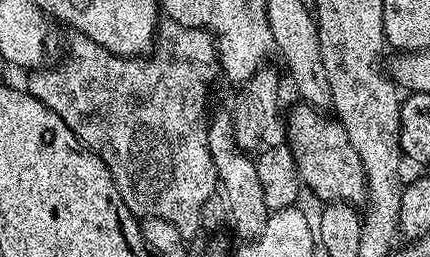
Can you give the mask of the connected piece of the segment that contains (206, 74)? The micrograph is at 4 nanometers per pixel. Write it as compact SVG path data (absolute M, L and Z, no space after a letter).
M171 21L161 22L156 29L155 44L147 57L115 55L104 47L97 47L94 41L90 41L82 34L76 33L71 37L73 39L72 44L68 47L68 60L58 64L57 67L48 65L43 69L33 70L31 72L32 80L26 84L28 94L38 101L42 101L42 105L54 109L54 113L58 113L58 117L62 117L62 121L66 121L66 125L70 125L74 134L103 161L122 197L122 201L126 201L130 213L135 215L137 220L158 217L170 221L174 225L174 229L178 229L178 233L182 233L185 237L192 237L192 234L197 234L200 231L202 204L206 201L206 197L217 194L218 191L216 170L214 169L214 161L210 157L210 145L208 144L208 120L210 118L208 90L211 89L216 75L218 79L221 74L218 48L212 32L198 27L183 27Z

